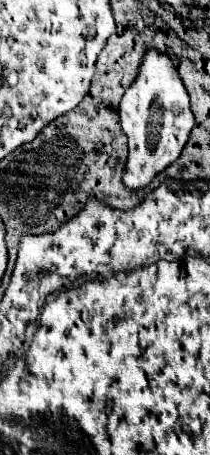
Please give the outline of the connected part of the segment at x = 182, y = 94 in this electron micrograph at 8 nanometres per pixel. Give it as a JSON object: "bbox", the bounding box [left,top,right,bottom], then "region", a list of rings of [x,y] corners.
{"bbox":[118,49,194,189],"region":[[[148,49],[136,81],[126,89],[118,108],[121,127],[128,137],[128,163],[124,173],[124,185],[140,189],[148,185],[156,173],[166,169],[180,157],[190,129],[194,127],[194,115],[190,111],[190,99],[168,55]]]}

